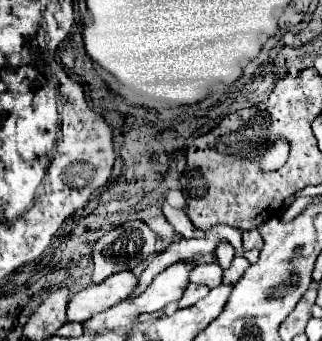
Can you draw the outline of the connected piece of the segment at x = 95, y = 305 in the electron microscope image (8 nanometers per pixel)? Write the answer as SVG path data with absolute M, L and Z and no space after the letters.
M120 271L98 285L88 285L68 301L66 323L76 323L76 321L86 323L94 315L126 299L136 285L138 285L138 279L134 277L132 271Z

